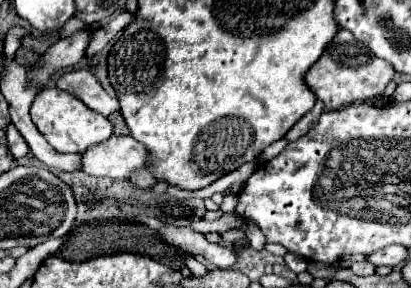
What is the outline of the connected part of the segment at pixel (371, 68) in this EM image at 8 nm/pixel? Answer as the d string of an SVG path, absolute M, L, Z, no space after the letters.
M339 30L335 38L327 44L321 58L305 74L305 84L325 104L327 110L337 110L357 100L363 102L363 100L381 96L387 82L393 80L395 76L395 68L389 62L379 60L377 56L371 54L369 48L361 46L361 42L357 40L353 44L353 40L355 38L353 34L349 34L349 30Z

